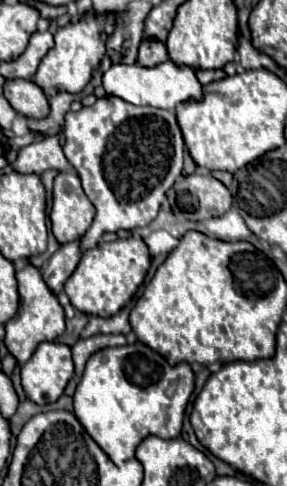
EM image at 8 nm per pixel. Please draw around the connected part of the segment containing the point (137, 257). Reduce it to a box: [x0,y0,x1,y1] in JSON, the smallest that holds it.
[64,237,150,317]

